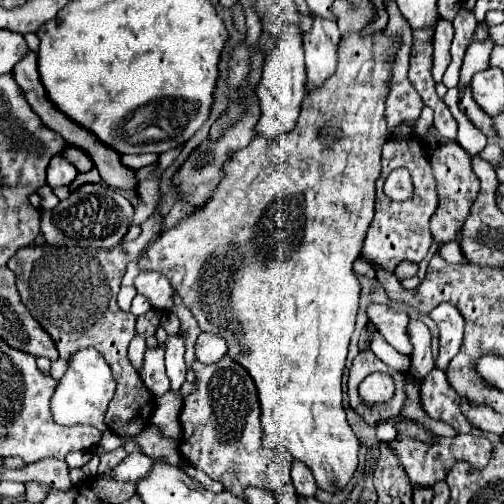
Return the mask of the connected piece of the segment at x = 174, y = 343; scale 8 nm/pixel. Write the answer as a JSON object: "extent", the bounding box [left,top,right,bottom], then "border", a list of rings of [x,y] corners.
{"extent":[166,336,186,392],"border":[[[168,336],[166,344],[166,372],[170,378],[170,390],[178,392],[186,382],[186,364],[184,364],[184,336]]]}

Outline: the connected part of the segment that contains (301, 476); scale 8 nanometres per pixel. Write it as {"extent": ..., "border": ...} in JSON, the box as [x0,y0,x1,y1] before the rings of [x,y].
{"extent":[292,460,316,496],"border":[[[298,460],[292,462],[292,482],[300,496],[314,496],[316,492],[314,476],[310,476],[310,470],[306,470],[306,464],[298,464]]]}

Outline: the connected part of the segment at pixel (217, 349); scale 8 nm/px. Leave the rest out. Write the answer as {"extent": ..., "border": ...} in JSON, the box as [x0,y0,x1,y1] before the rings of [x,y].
{"extent":[196,332,228,364],"border":[[[202,332],[196,340],[196,358],[204,364],[218,362],[228,352],[226,340],[222,336],[214,336],[212,332]]]}

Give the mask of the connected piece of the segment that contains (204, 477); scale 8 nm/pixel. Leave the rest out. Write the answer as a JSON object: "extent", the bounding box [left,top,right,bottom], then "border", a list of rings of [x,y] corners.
{"extent":[182,465,224,492],"border":[[[188,465],[186,468],[182,468],[188,476],[192,476],[192,478],[196,478],[206,490],[210,490],[210,492],[222,492],[224,490],[224,484],[222,482],[218,482],[218,480],[212,480],[206,472],[202,472],[202,470],[198,470],[198,468],[194,468],[194,466]]]}

